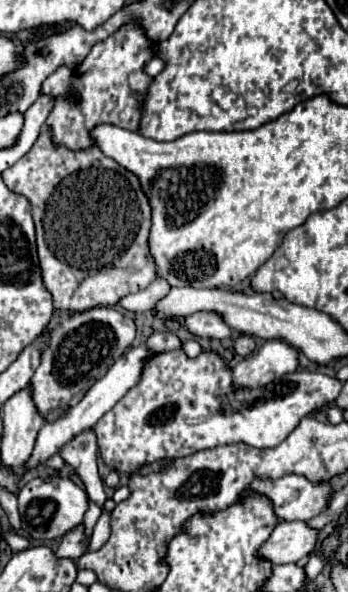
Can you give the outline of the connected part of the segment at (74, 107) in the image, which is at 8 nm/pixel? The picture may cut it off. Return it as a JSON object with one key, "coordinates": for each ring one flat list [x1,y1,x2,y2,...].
{"coordinates":[[129,21,105,41,99,41,85,61,73,71,73,81,67,93,55,99,55,107,47,117,47,127,53,137,53,145,65,145,73,151,85,151,93,147,91,131,97,125,109,123,121,129,139,131,141,117,145,113,145,93,153,83,153,77,145,73,145,65,157,55,155,43,149,41,139,21]]}

